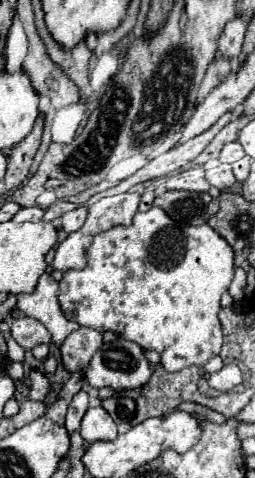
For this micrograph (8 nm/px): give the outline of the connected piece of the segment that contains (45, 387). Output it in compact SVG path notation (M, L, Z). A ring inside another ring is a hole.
M30 370L30 400L44 400L48 392L52 390L52 384L44 372Z

